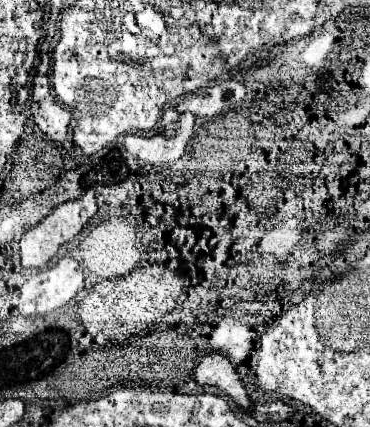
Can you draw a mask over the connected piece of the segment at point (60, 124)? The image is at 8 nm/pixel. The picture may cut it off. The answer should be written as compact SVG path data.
M36 74L34 76L30 112L32 112L32 118L34 118L36 126L44 134L48 134L53 141L63 142L66 140L72 114L62 110L62 106L50 94L46 74Z

